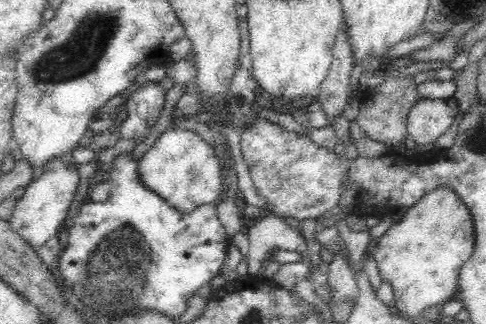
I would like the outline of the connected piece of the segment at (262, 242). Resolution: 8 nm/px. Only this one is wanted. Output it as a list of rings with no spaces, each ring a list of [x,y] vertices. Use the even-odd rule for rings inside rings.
[[[268,215],[246,225],[249,238],[249,252],[245,257],[248,274],[256,275],[266,254],[273,250],[291,250],[302,255],[301,261],[308,261],[304,237],[288,227],[282,217]]]

